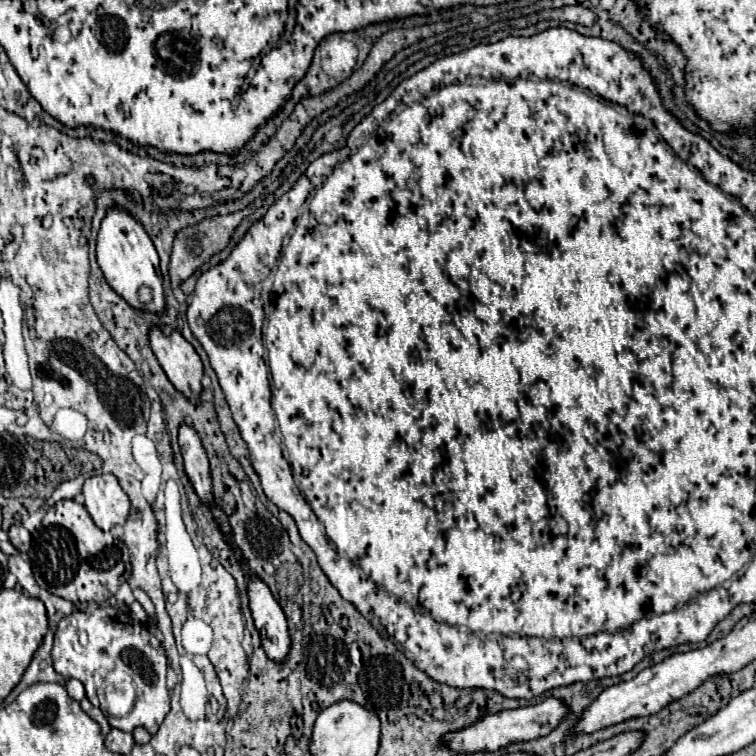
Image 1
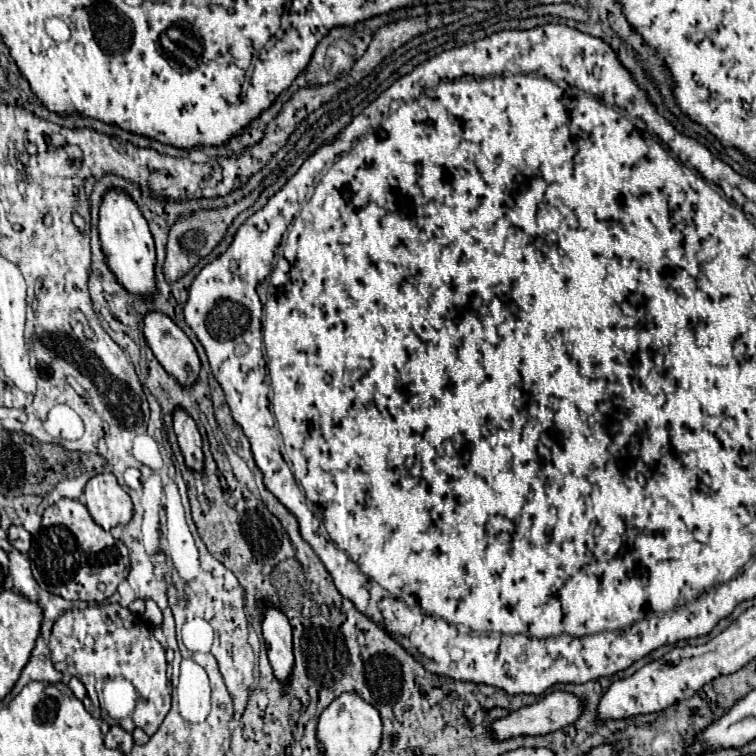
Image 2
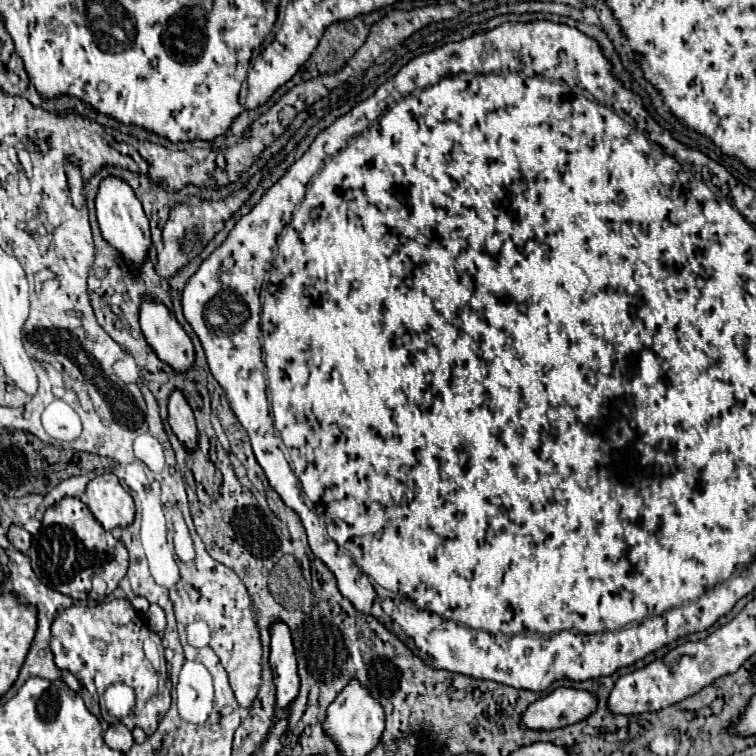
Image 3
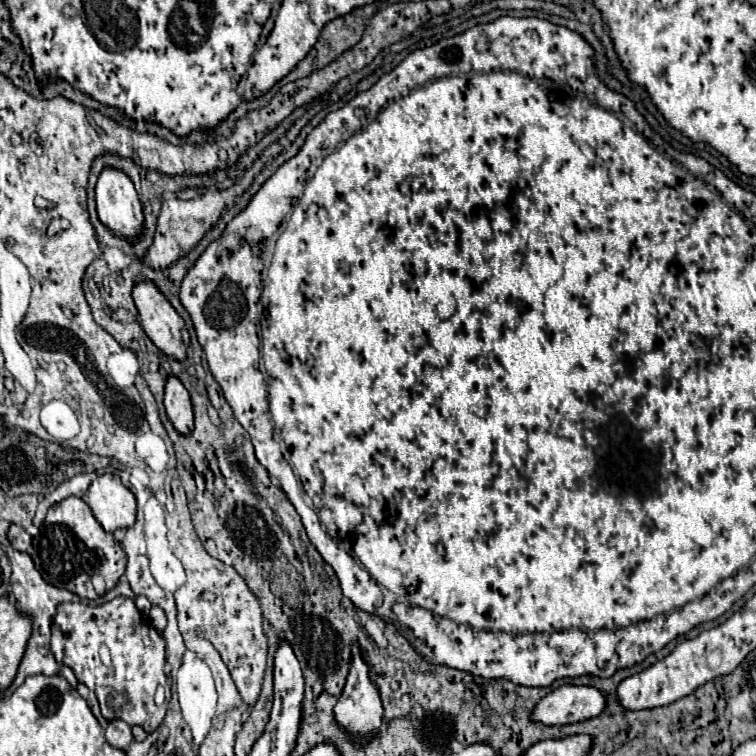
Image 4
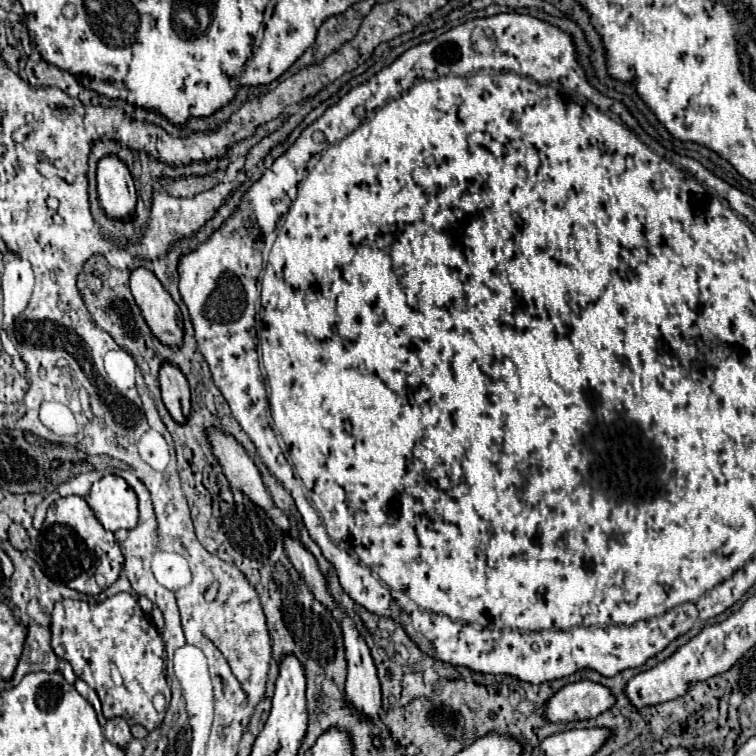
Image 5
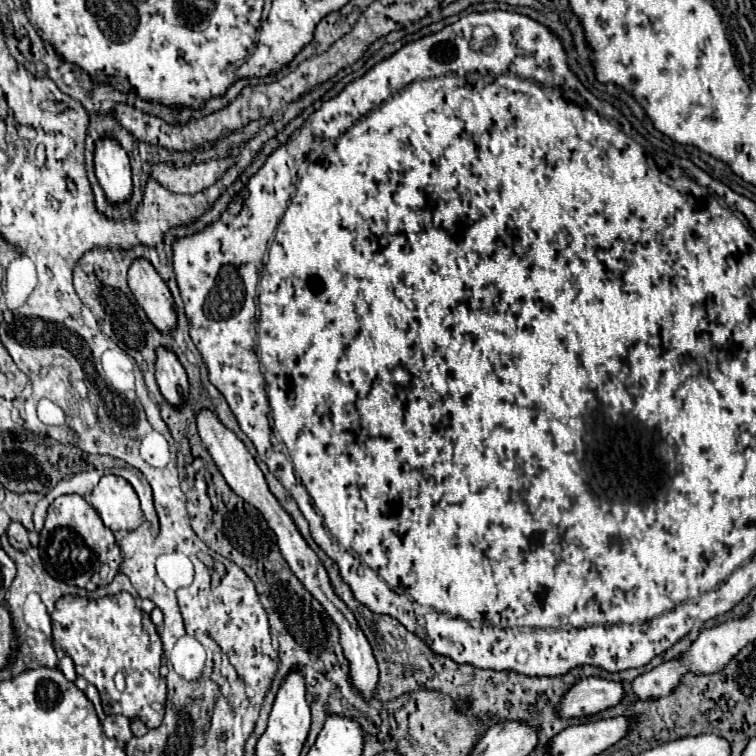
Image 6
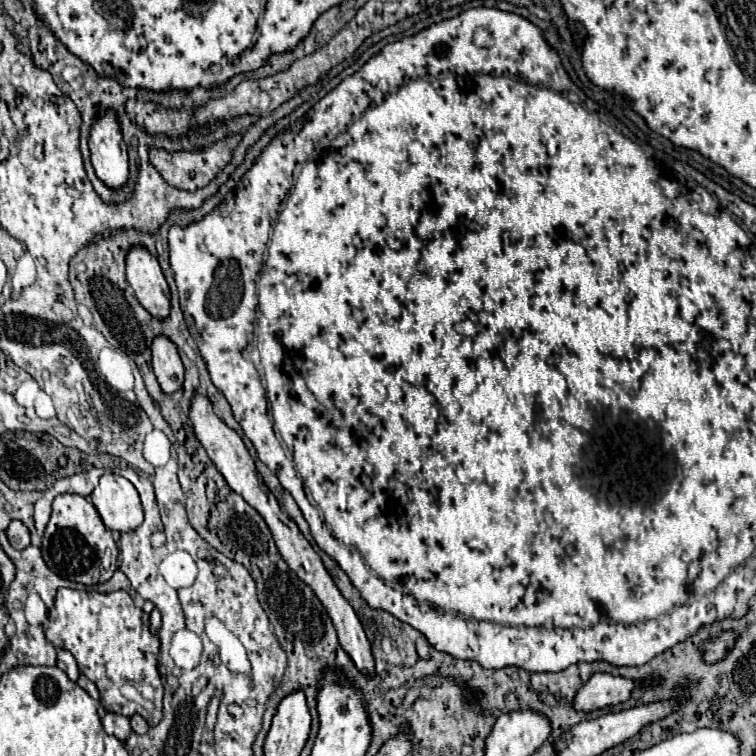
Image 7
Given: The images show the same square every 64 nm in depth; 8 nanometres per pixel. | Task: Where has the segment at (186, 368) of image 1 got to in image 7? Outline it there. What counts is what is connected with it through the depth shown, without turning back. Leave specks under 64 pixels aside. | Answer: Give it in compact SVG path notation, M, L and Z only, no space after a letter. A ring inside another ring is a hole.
M132 246L126 254L126 280L134 288L138 302L152 316L168 316L170 290L158 260L144 248Z

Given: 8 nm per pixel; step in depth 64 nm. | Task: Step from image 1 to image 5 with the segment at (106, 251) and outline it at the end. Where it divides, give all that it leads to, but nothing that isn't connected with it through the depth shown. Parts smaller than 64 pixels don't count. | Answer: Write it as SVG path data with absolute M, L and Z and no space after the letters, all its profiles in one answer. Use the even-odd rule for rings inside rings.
M116 154L102 156L98 160L96 178L104 212L110 218L130 218L136 206L136 190L126 162L120 160Z

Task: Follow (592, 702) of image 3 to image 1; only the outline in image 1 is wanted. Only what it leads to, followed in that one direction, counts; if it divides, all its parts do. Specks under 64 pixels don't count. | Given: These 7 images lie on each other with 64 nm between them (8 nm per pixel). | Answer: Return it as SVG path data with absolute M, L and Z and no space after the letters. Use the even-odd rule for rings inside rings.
M550 696L538 704L532 704L532 706L502 710L498 714L488 714L488 716L480 718L476 724L468 726L456 734L446 734L444 740L452 750L456 750L460 754L470 754L470 752L480 752L480 750L496 752L512 742L522 742L522 740L526 742L526 740L534 740L534 738L550 734L568 716L568 712L570 712L570 708L564 700Z

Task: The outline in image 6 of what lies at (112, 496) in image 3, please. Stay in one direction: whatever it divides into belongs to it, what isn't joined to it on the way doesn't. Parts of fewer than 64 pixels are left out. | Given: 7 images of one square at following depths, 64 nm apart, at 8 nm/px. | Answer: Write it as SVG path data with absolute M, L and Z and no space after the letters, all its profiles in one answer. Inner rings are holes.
M102 476L88 502L96 508L104 526L110 530L136 530L144 522L140 500L132 484L122 476Z

